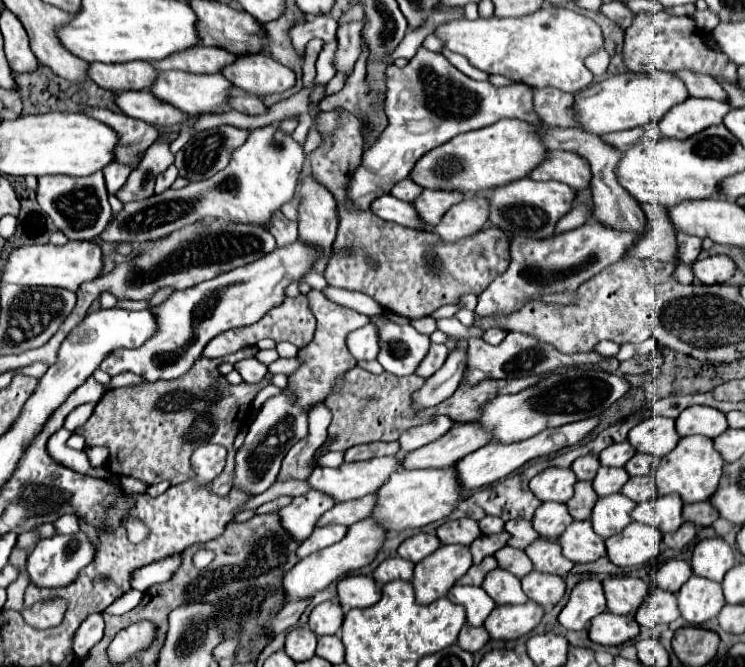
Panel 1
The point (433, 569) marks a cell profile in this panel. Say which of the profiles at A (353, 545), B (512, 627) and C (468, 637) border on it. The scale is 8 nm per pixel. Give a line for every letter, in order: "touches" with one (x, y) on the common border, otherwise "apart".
A: apart
B: apart
C: apart

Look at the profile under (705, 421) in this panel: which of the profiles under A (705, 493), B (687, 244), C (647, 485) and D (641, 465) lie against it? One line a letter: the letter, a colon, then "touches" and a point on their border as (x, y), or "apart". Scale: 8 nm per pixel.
A: touches (698, 434)
B: apart
C: apart
D: apart

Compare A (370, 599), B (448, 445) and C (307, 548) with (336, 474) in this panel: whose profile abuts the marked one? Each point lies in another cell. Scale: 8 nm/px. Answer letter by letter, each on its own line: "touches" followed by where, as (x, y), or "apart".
A: apart
B: touches (398, 462)
C: apart

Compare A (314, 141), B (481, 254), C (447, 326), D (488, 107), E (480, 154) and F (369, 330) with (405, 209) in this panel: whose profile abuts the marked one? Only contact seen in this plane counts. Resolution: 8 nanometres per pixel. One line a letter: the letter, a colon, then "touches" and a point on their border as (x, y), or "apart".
A: apart
B: touches (398, 224)
C: apart
D: touches (376, 198)
E: apart
F: apart

